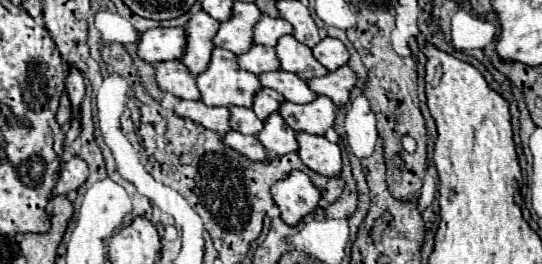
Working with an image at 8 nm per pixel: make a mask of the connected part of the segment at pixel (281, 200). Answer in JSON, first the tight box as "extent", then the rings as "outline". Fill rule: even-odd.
{"extent":[273,172,321,226],"outline":[[[293,172],[289,178],[279,180],[273,190],[273,200],[281,210],[281,218],[289,226],[297,226],[307,214],[315,212],[321,200],[319,188],[303,172]]]}

